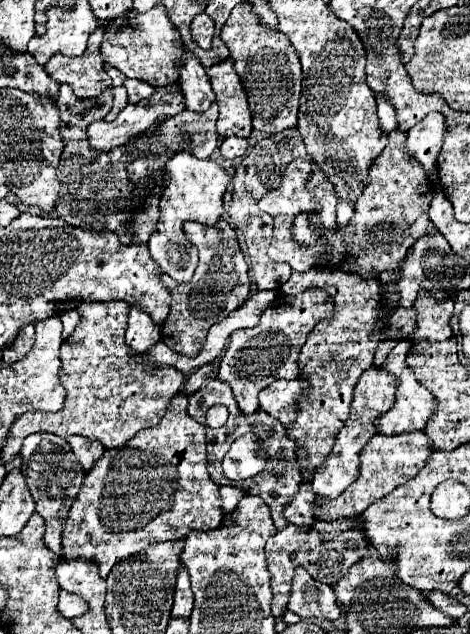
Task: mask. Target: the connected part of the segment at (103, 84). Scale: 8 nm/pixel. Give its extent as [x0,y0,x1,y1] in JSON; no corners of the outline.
[44,27,112,99]

